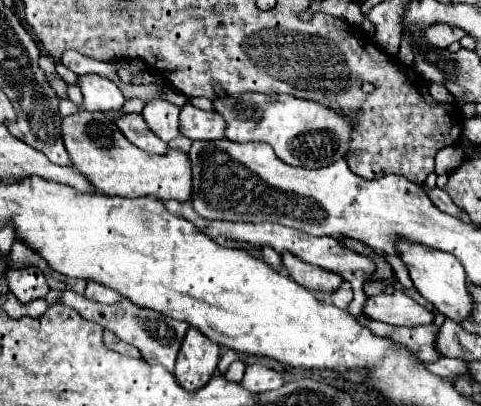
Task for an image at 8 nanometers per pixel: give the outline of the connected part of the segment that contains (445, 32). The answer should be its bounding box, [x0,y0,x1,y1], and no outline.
[425,24,465,48]

